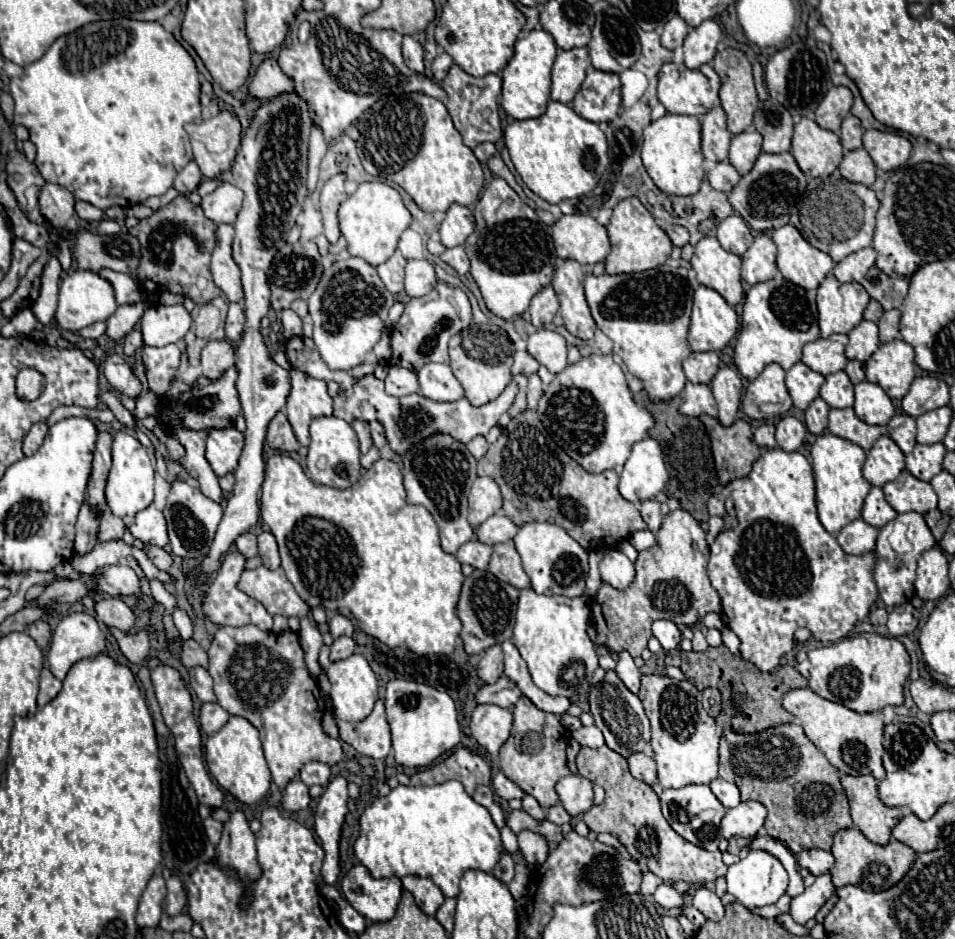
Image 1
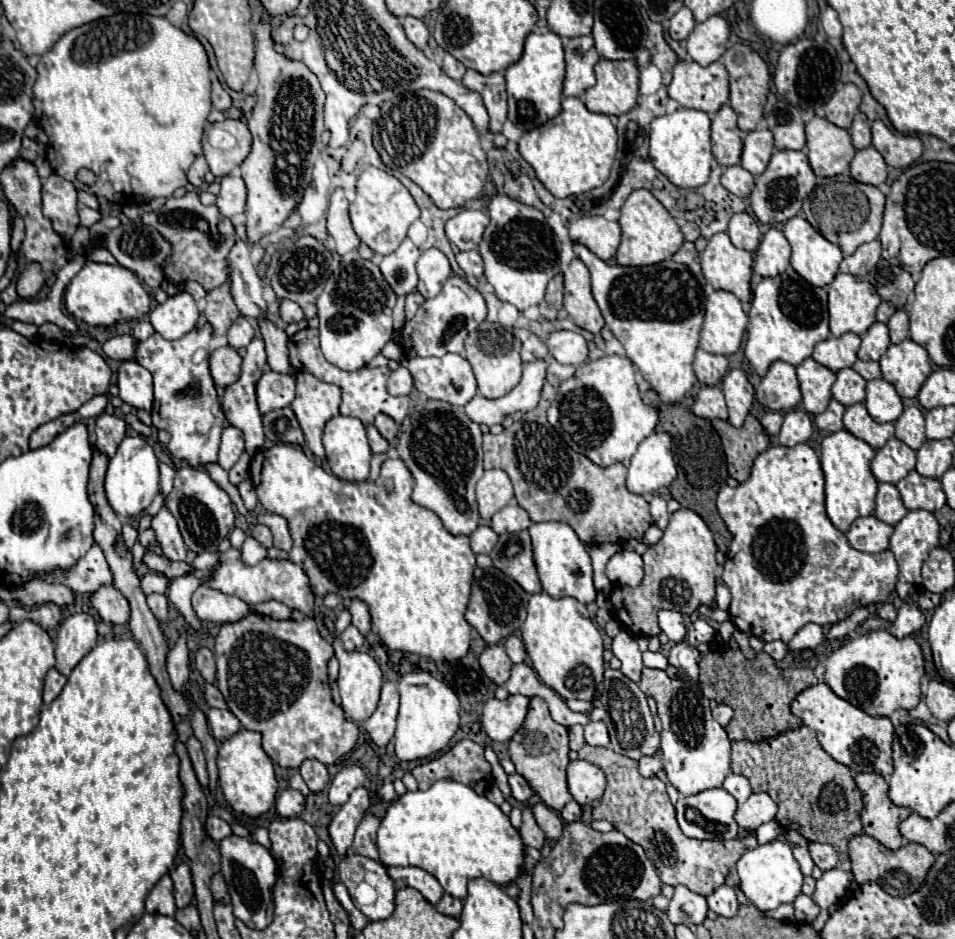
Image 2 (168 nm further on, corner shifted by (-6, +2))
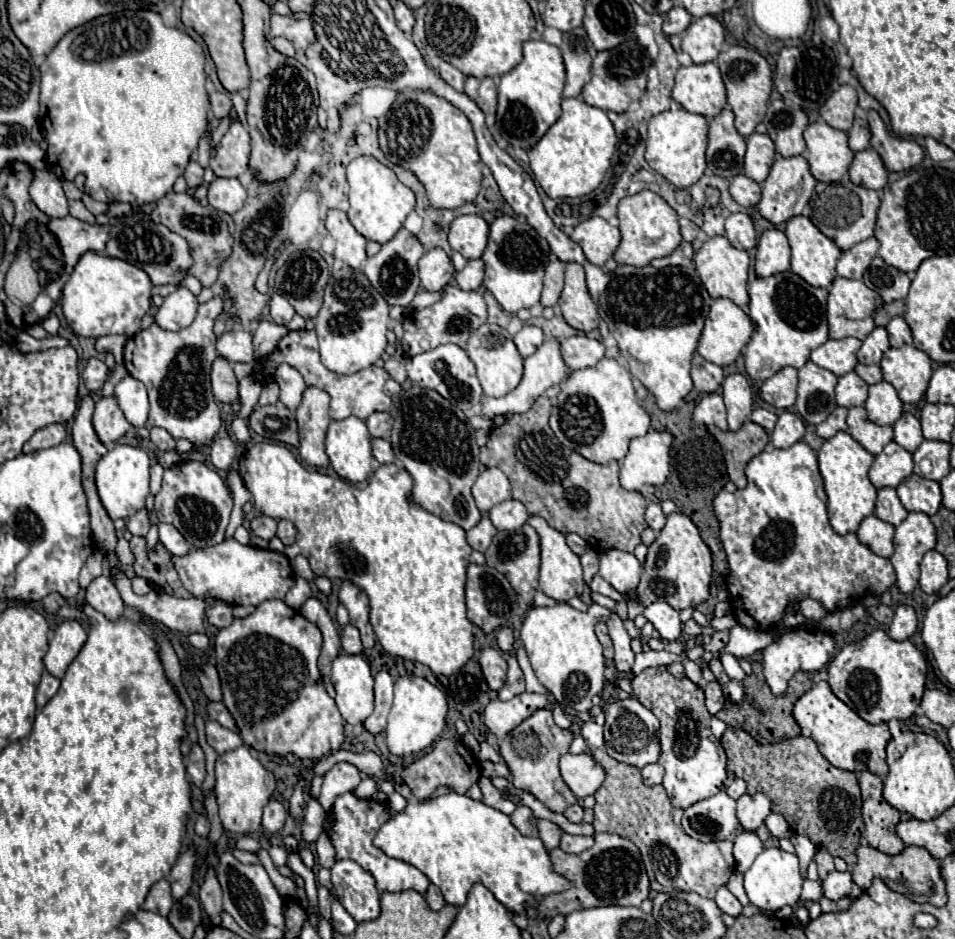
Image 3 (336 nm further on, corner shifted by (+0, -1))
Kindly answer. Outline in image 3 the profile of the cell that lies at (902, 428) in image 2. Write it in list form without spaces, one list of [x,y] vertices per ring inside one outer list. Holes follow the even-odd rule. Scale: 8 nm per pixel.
[[[904,413],[894,423],[894,441],[910,453],[914,453],[916,447],[924,441],[922,431],[920,431],[920,421],[912,413]]]

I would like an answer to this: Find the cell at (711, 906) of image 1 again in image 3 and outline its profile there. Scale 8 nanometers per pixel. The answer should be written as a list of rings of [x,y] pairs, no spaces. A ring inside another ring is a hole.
[[[720,887],[714,895],[714,903],[718,905],[718,909],[730,917],[738,917],[740,911],[742,911],[742,905],[738,903],[738,899],[726,889],[726,887]]]

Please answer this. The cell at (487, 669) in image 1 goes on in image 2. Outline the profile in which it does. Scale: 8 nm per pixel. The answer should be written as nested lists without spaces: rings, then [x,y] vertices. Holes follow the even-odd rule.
[[[492,644],[486,646],[484,652],[480,654],[480,666],[484,674],[494,682],[494,684],[504,684],[510,678],[510,668],[512,662],[504,650],[502,644]]]

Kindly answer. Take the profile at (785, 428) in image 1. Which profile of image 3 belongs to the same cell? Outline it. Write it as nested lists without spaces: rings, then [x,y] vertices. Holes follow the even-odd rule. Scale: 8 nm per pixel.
[[[782,411],[778,415],[778,423],[772,433],[772,445],[776,449],[788,449],[790,445],[802,441],[804,437],[804,423],[796,413]]]

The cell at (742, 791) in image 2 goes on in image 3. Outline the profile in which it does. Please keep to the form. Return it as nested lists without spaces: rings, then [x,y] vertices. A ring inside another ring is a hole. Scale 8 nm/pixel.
[[[730,779],[730,781],[726,783],[726,789],[724,789],[724,791],[728,793],[728,797],[738,799],[738,797],[742,797],[742,795],[746,793],[746,783],[744,783],[742,779]]]

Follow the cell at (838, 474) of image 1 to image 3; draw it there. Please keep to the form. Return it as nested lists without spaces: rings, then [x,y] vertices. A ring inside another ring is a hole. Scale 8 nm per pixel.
[[[840,431],[832,439],[824,441],[824,445],[818,451],[818,463],[820,463],[820,475],[824,479],[824,491],[828,495],[828,519],[832,529],[838,535],[854,533],[860,525],[860,521],[868,515],[872,515],[876,505],[876,489],[868,479],[868,469],[874,461],[874,455],[870,455],[856,439],[852,439],[850,433]]]

